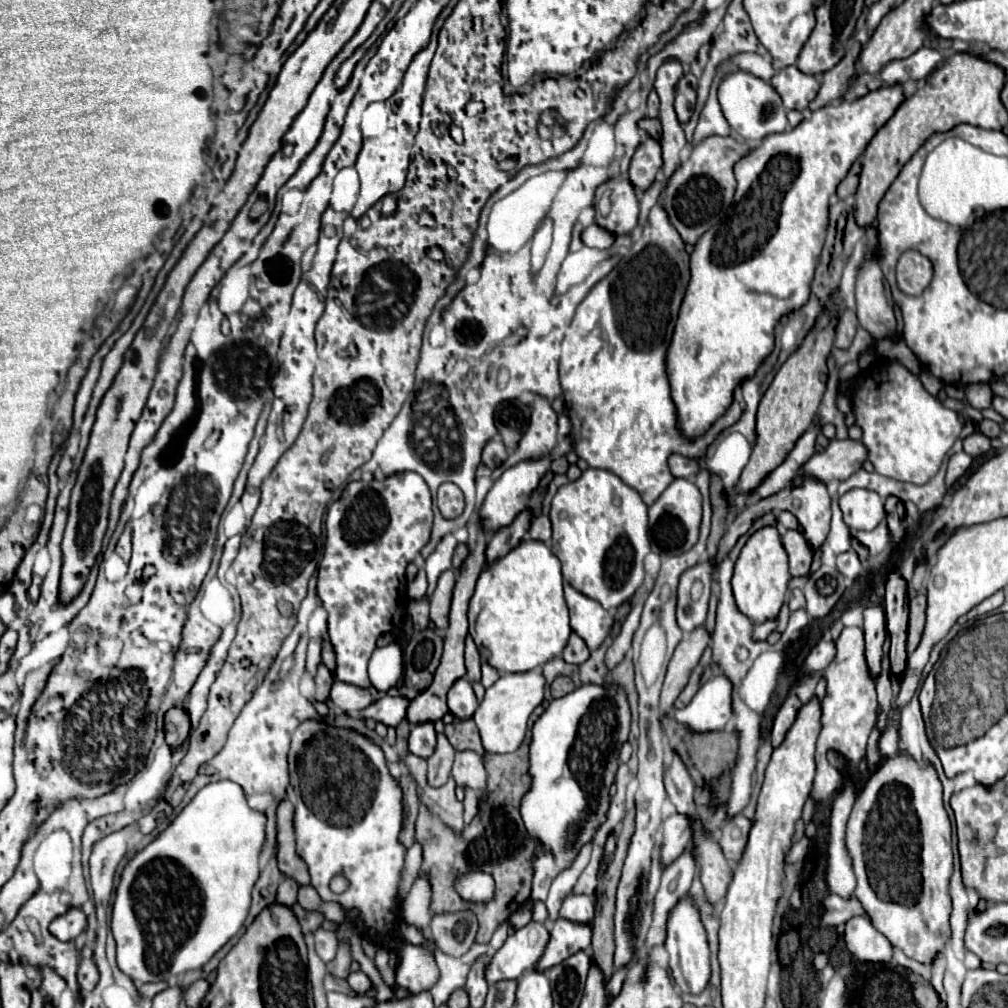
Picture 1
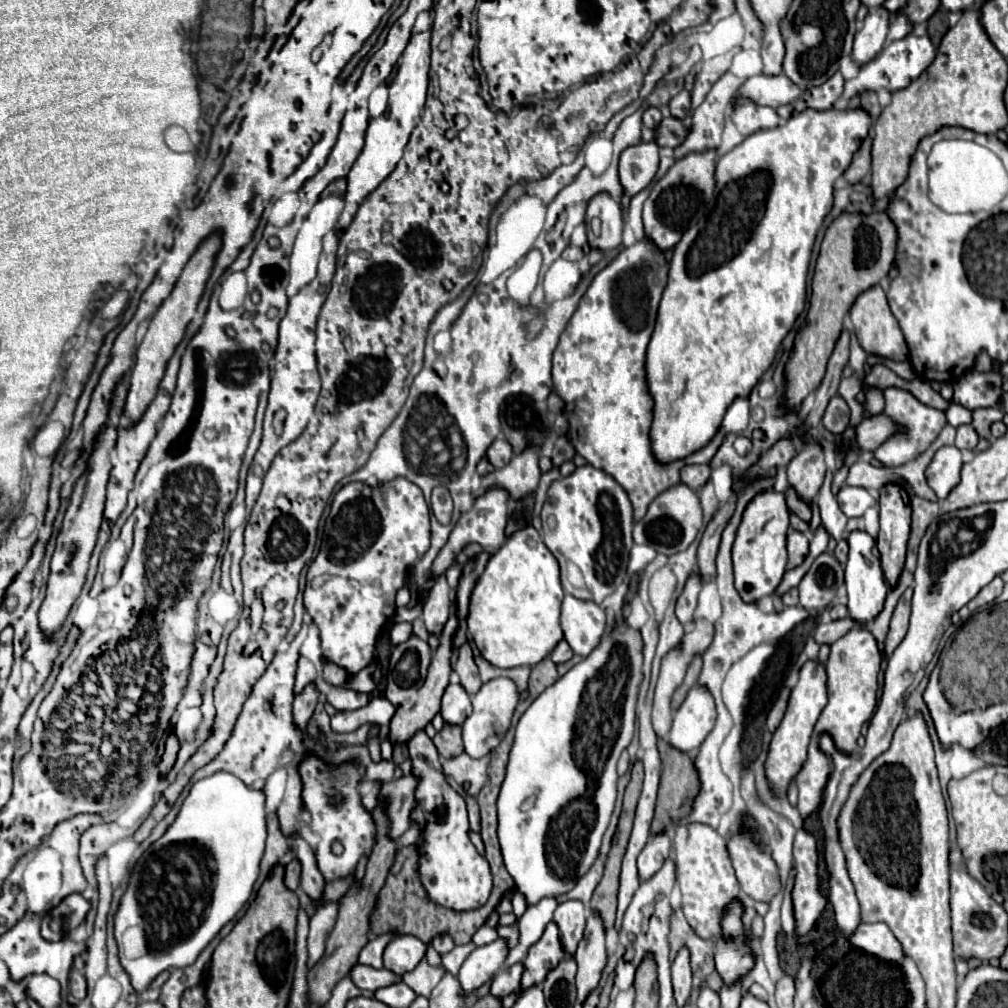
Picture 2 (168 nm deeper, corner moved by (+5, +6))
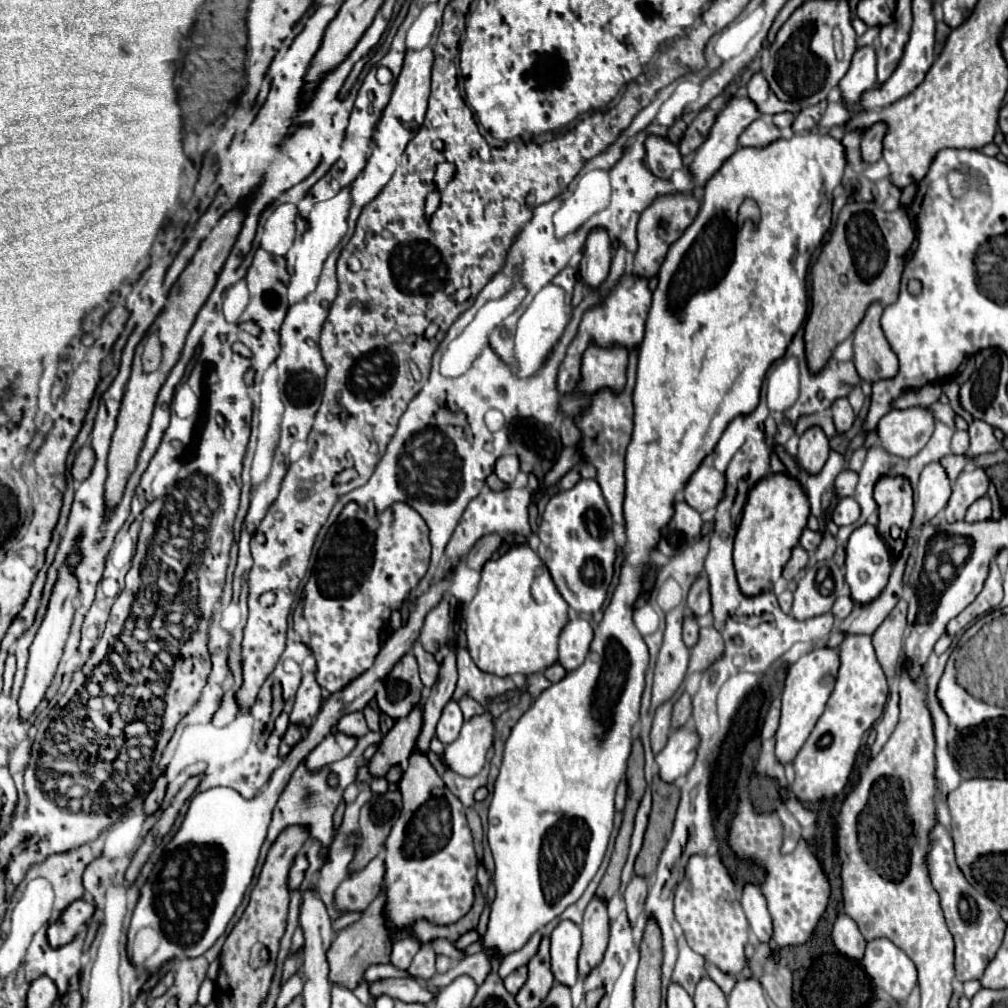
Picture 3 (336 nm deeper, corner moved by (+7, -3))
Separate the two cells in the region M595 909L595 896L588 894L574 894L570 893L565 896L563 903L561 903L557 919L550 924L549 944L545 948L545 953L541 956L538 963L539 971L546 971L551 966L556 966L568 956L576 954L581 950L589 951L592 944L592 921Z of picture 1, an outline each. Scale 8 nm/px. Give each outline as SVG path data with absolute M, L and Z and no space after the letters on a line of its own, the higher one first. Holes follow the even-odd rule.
M570 893L561 903L558 917L573 922L592 922L595 909L595 896Z
M557 917L550 924L550 934L549 944L538 963L539 971L545 972L576 952L589 951L592 944L592 923L573 922Z

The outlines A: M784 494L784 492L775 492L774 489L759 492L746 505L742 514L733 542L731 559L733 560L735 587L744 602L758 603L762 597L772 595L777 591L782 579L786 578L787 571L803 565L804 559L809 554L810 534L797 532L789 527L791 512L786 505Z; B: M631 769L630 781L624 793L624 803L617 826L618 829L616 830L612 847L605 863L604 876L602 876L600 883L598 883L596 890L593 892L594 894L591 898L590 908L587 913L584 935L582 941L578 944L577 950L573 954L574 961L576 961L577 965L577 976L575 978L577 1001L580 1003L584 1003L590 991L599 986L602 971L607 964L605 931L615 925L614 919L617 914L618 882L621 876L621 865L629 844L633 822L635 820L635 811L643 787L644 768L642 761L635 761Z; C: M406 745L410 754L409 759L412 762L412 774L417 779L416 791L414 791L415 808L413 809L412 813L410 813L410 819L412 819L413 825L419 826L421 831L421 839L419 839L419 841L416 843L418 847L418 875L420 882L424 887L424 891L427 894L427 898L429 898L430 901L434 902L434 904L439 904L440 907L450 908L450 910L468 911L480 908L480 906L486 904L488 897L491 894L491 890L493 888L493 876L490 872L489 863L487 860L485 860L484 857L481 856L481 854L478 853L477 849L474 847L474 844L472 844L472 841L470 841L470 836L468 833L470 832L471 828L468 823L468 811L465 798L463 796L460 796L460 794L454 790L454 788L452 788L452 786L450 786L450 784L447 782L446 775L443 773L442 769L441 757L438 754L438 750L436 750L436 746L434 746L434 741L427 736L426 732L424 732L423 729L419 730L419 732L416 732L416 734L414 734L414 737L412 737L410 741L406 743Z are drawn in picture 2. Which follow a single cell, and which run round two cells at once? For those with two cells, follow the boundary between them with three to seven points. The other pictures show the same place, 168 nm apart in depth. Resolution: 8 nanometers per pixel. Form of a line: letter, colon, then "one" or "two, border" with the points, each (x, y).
A: two, border (790, 528), (786, 533), (785, 568), (787, 570)
B: two, border (589, 910), (593, 910), (601, 918), (602, 925), (606, 929)
C: one

